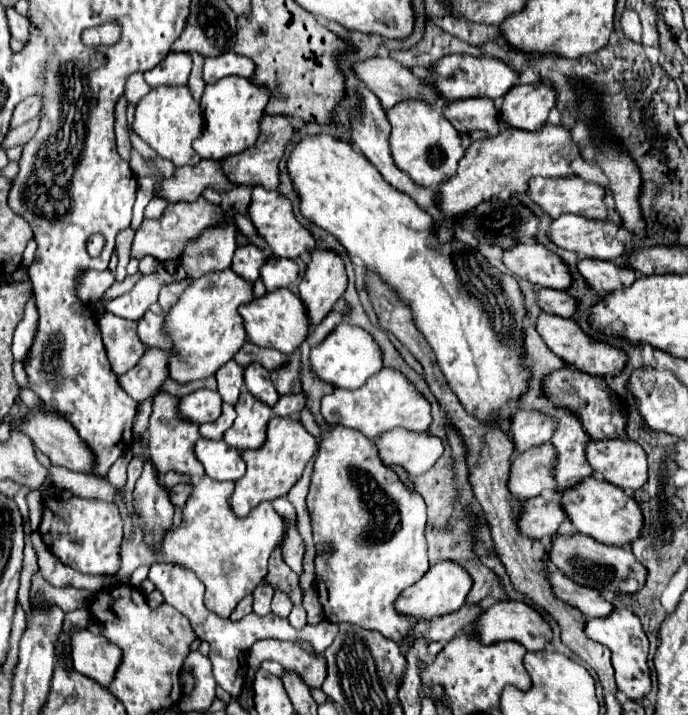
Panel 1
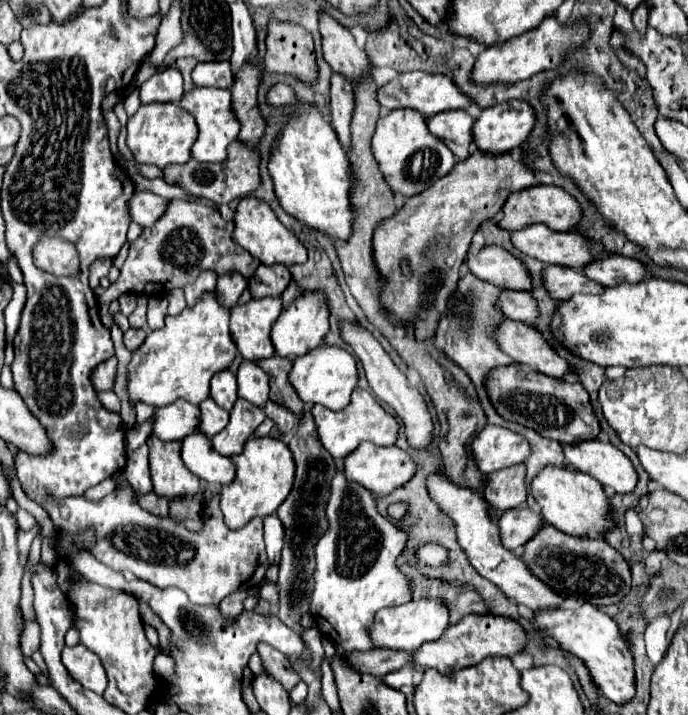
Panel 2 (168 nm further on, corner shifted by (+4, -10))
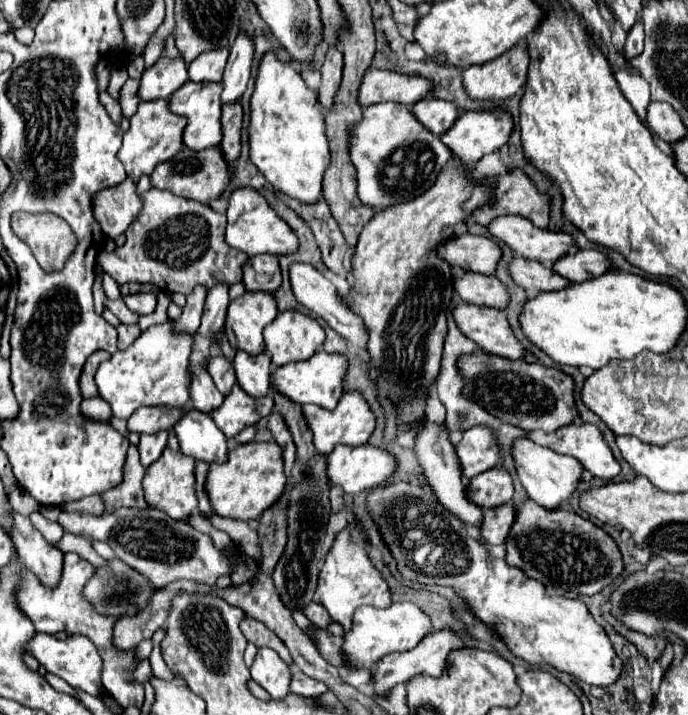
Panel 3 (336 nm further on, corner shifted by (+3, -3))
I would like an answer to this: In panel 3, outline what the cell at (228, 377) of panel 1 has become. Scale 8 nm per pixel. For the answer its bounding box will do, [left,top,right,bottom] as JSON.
[207,355,235,395]

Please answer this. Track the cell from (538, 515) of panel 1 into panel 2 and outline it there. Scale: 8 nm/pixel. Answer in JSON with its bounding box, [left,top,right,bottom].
[498,506,542,550]

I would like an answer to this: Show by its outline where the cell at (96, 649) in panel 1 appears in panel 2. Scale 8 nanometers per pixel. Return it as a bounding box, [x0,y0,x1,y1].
[62,644,106,694]

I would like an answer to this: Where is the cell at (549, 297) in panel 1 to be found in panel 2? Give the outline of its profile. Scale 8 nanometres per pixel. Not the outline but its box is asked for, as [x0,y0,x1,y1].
[496,290,538,324]

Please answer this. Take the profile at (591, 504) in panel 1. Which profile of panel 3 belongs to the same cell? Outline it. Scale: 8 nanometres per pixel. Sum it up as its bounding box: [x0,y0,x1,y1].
[513,439,583,511]

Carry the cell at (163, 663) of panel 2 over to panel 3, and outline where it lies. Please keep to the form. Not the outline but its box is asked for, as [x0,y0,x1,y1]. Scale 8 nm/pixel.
[133,659,153,684]

